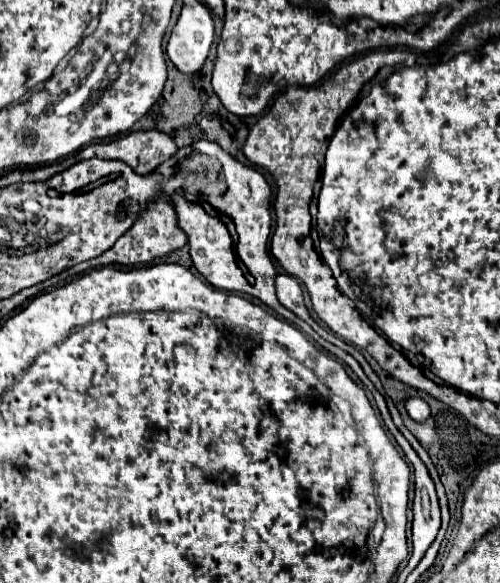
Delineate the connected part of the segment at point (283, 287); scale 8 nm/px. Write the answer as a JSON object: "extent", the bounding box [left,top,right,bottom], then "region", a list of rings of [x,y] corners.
{"extent":[275,273,329,339],"region":[[[281,273],[281,275],[277,275],[277,279],[275,279],[275,287],[277,287],[277,297],[279,297],[281,305],[287,307],[287,309],[291,309],[291,311],[293,311],[297,317],[301,317],[303,321],[307,321],[317,333],[323,331],[323,333],[325,333],[325,339],[327,339],[329,331],[327,331],[325,327],[321,327],[317,321],[311,319],[311,315],[309,315],[309,311],[307,311],[307,307],[305,307],[305,301],[303,301],[301,285],[297,283],[297,279],[291,277],[291,275]]]}

